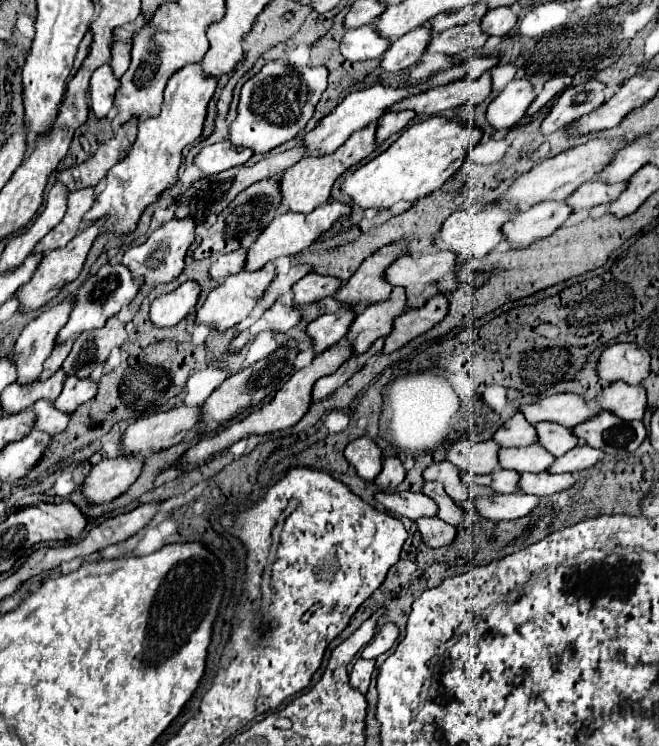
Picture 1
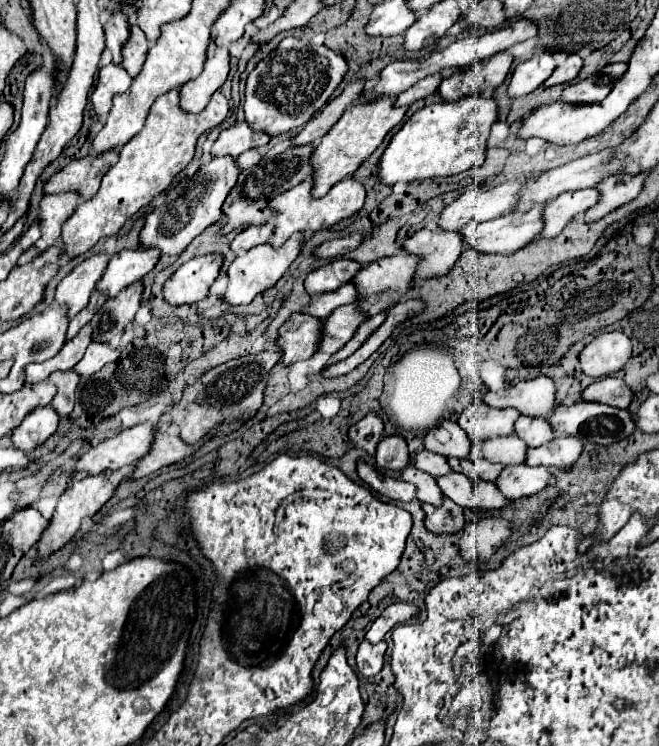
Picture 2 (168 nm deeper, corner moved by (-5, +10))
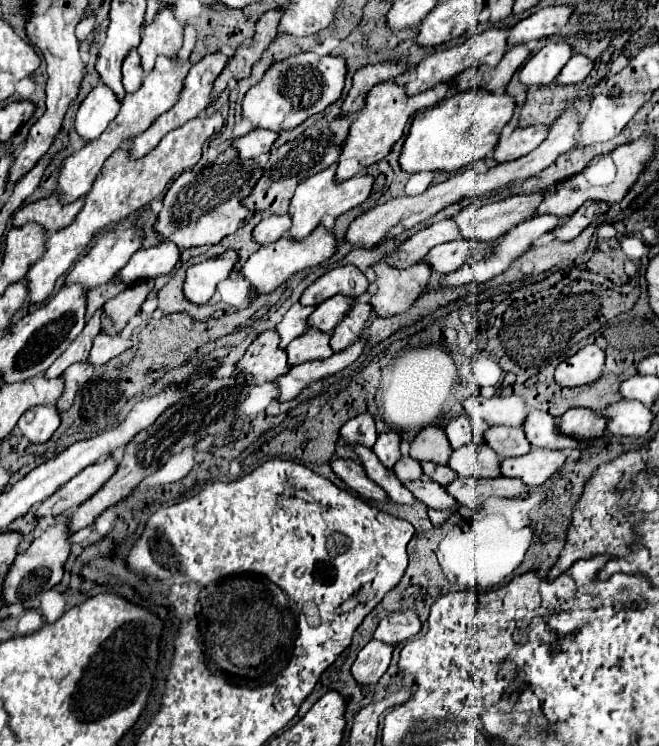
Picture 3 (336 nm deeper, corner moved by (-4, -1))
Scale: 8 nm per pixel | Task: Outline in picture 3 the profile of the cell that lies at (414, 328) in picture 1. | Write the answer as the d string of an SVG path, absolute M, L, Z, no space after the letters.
M358 340L352 346L348 346L346 350L342 350L340 354L332 354L326 360L314 360L314 362L304 362L294 366L286 376L278 378L276 384L280 386L280 398L282 402L294 400L302 394L302 390L306 390L310 384L330 378L334 374L338 374L340 370L348 368L350 364L354 364L364 350L368 348L368 340Z

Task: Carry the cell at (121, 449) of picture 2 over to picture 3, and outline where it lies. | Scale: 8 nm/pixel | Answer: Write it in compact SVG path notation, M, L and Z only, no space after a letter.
M108 456L106 460L92 464L88 468L84 468L82 472L78 472L72 480L68 480L68 484L60 486L48 500L44 500L36 512L36 516L58 516L64 514L80 504L84 504L84 500L92 498L102 486L104 480L108 480L108 476L112 476L112 472L116 472L116 464L120 464L114 456Z

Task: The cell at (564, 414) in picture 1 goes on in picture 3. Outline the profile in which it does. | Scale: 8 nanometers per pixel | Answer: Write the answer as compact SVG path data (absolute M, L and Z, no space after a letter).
M470 396L464 400L464 408L470 418L484 418L502 426L522 426L528 416L528 406L522 396Z

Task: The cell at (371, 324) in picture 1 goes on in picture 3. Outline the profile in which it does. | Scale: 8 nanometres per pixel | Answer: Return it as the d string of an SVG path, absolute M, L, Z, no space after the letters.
M312 328L312 332L308 330L306 334L294 338L288 348L288 362L290 364L302 364L308 360L324 360L328 356L332 356L332 348L330 348L330 334L328 332L316 332Z

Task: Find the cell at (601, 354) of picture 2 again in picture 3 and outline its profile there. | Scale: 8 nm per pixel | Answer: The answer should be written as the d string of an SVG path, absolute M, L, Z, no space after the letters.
M596 344L584 346L580 352L570 356L556 368L554 378L562 386L592 384L598 380L600 372L604 370L604 360L606 360L606 354L600 346Z

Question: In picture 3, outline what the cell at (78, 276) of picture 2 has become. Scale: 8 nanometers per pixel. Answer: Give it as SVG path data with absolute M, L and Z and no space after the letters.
M134 226L124 232L102 232L96 238L96 244L74 264L66 276L66 284L82 284L84 292L98 288L100 284L112 280L112 276L124 268L130 256L140 250L142 232Z

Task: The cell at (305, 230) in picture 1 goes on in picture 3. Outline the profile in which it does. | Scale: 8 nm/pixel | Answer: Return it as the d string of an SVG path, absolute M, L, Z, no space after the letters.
M336 164L322 170L320 174L312 176L312 178L306 178L298 188L296 188L296 194L290 202L290 210L288 210L288 216L292 218L292 226L288 230L288 238L290 240L304 240L318 224L324 216L332 216L332 218L338 218L342 216L344 212L360 206L372 192L372 182L374 178L372 176L366 176L366 174L358 174L346 182L336 182L334 180L334 174L336 174Z

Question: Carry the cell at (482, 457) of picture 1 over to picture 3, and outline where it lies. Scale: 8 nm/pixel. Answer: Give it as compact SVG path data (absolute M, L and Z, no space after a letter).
M438 426L424 428L410 444L410 456L418 462L434 462L446 464L452 454L452 446L448 444L448 436Z

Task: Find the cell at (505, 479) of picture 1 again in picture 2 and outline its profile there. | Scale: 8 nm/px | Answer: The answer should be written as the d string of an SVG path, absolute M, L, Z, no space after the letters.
M447 457L447 463L453 471L459 471L473 481L493 481L493 479L497 479L497 473L501 473L501 469L505 467L505 465L497 465L497 463L489 463L489 461L473 461L473 459L453 461L451 457Z

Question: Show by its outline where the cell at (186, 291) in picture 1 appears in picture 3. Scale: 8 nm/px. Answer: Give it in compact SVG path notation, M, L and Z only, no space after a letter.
M228 250L216 258L190 266L186 272L186 280L184 280L186 300L192 304L206 304L214 296L216 286L224 278L228 278L236 260L238 260L238 254Z

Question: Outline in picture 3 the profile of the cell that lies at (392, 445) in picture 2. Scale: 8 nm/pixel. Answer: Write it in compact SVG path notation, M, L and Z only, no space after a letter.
M386 432L386 434L380 434L378 440L376 440L376 444L372 446L372 452L378 456L378 460L388 470L392 470L394 464L396 464L396 460L400 460L400 456L402 456L400 454L400 442L402 442L400 434Z

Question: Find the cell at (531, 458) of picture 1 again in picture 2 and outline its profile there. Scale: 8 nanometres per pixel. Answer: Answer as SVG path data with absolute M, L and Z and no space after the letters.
M515 435L505 437L493 437L479 443L473 443L471 459L485 459L489 463L501 463L501 465L517 465L525 461L525 441L521 441Z

